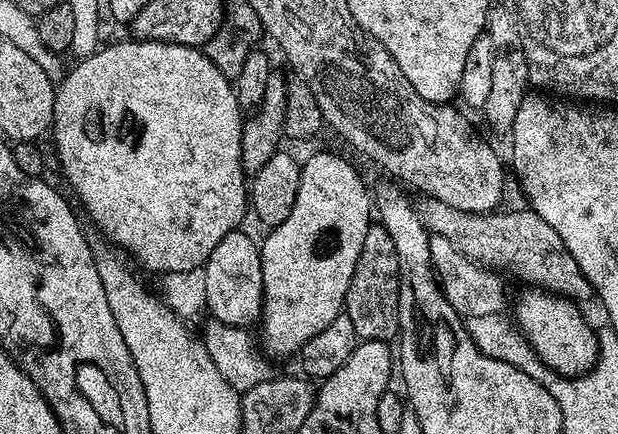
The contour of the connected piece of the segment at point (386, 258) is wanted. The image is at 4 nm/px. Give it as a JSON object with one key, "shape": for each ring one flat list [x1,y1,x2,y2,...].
{"shape":[[373,224,365,232,361,256,347,289,345,316,353,320,353,328,364,343,390,343,399,332,399,265,397,250,386,228]]}

